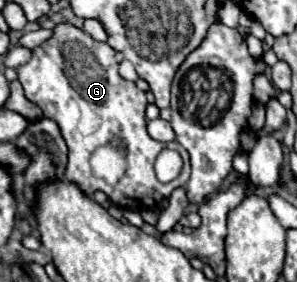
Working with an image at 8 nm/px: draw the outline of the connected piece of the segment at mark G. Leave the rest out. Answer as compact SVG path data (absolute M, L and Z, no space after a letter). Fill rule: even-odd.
M58 23L52 29L52 37L40 47L32 49L30 61L20 65L16 73L24 87L26 99L36 103L44 117L56 121L62 131L70 151L66 181L80 187L80 191L86 195L104 191L110 201L122 209L128 207L132 211L144 211L156 207L162 199L170 197L174 189L186 185L190 177L190 159L182 145L160 143L146 133L146 93L140 91L132 81L126 81L118 75L118 61L114 59L114 53L116 51L108 43L94 41L82 29L70 23ZM108 145L124 153L126 159L126 175L118 181L118 185L106 185L104 179L94 177L88 163L96 147ZM162 149L178 151L184 161L182 173L170 181L170 185L162 185L154 175L154 161Z

